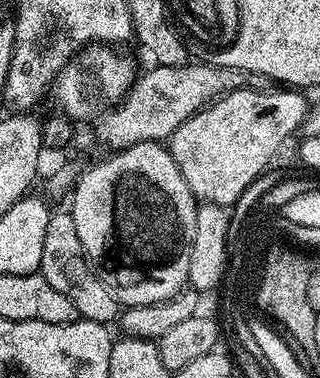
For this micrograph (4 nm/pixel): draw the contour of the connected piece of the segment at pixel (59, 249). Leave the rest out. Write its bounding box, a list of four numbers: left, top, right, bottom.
[40,210,120,325]

